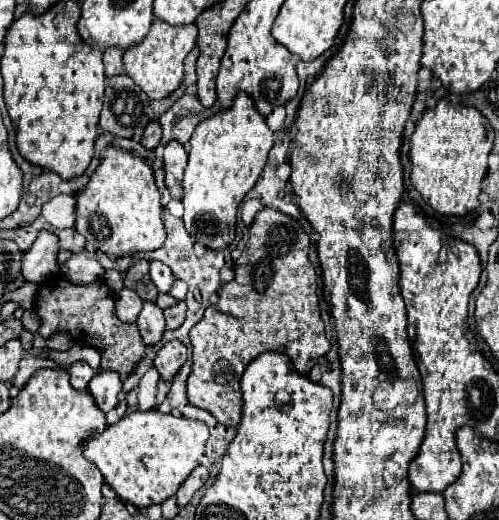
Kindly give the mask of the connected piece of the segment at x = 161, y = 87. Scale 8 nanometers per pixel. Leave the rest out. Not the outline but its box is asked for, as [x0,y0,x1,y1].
[123,18,197,100]

